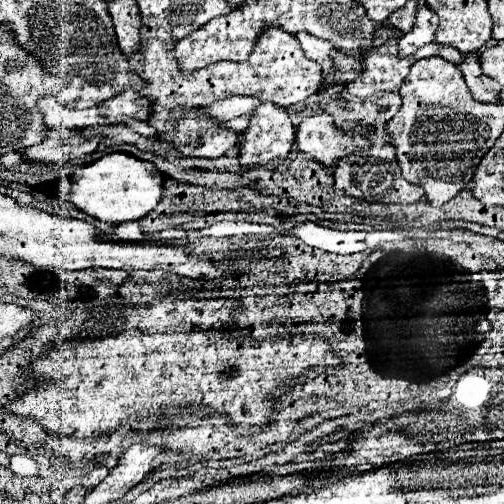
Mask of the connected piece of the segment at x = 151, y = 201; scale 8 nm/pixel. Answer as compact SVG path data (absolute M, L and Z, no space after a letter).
M114 152L102 156L88 166L76 168L68 176L62 176L56 198L60 204L72 204L100 222L122 224L144 218L158 204L162 196L162 182L164 178L152 162L138 160L130 154Z

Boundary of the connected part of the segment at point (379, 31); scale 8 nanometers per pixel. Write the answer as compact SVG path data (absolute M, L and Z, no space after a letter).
M376 28L374 32L374 46L382 46L388 40L398 40L402 36L402 32L394 30L394 28Z

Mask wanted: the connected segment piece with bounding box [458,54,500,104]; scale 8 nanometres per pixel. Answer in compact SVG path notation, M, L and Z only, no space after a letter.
M478 54L466 56L466 60L458 68L464 74L466 84L478 102L490 102L490 104L500 102L500 84L496 80L484 76L480 62L478 62Z

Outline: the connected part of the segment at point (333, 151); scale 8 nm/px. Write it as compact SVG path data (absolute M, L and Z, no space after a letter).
M326 112L302 120L296 130L296 144L300 152L312 156L326 168L334 168L338 160L370 148L366 136L338 130L332 116Z

